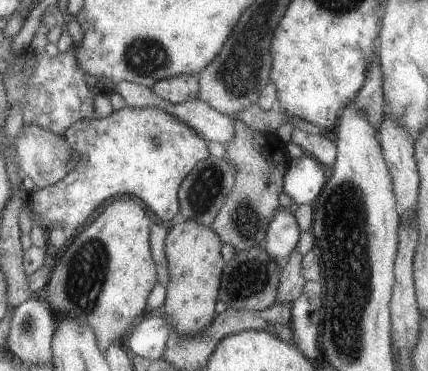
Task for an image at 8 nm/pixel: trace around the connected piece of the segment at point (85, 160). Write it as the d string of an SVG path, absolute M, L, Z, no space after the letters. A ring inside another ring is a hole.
M125 106L119 110L113 110L109 116L100 120L79 120L65 129L64 137L72 150L77 151L79 155L77 167L73 167L57 183L37 189L35 193L25 194L26 207L31 213L32 221L46 231L53 227L64 229L69 226L73 229L83 225L84 220L91 215L91 211L99 203L115 195L133 195L141 199L146 207L165 223L177 215L179 183L183 181L183 177L191 171L191 167L197 161L207 159L209 156L205 147L205 139L201 135L197 135L185 123L181 123L179 119L175 119L173 115L157 107Z

